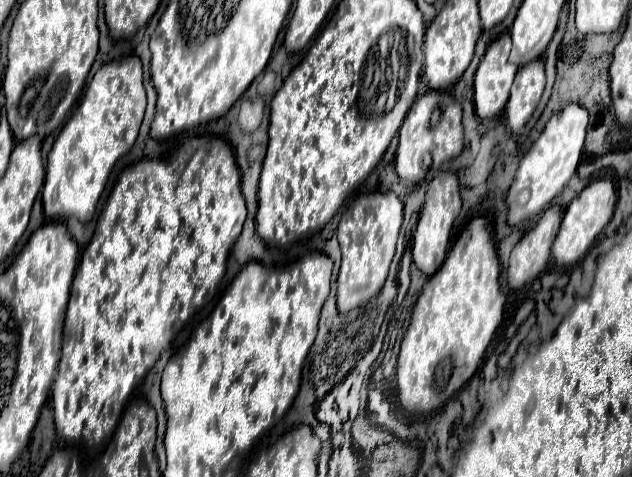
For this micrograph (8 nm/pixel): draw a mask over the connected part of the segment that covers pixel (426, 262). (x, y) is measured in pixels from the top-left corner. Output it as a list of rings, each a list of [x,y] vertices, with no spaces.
[[[442,173],[438,175],[430,185],[428,185],[428,193],[420,211],[420,219],[418,219],[418,227],[414,233],[414,249],[412,249],[412,259],[414,265],[424,271],[426,275],[434,275],[440,265],[446,259],[448,247],[450,247],[450,231],[454,225],[454,219],[458,217],[462,209],[462,199],[460,199],[460,183],[458,177],[454,173]]]

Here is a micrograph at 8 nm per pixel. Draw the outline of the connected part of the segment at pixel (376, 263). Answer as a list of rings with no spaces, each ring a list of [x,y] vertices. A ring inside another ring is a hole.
[[[368,193],[354,199],[342,213],[338,225],[338,241],[342,247],[342,267],[338,273],[336,305],[340,313],[376,297],[388,277],[388,267],[396,251],[396,237],[402,225],[402,201],[396,193]]]

